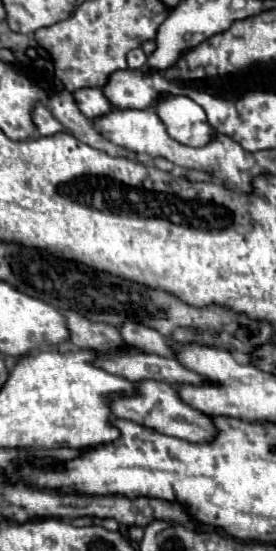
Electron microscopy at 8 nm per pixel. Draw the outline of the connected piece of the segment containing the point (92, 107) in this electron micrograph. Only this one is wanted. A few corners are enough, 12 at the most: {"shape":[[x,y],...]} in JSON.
{"shape":[[79,88],[73,96],[89,120],[113,108],[99,88]]}

